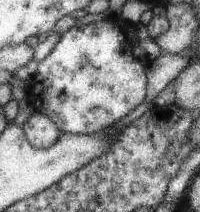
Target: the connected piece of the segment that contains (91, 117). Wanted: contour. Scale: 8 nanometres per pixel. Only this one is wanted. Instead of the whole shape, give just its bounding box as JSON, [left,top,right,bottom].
[28,19,148,135]

